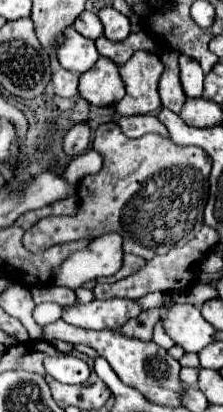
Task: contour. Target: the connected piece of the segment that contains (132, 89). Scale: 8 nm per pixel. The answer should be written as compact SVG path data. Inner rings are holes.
M135 51L133 57L119 67L125 83L125 97L115 105L117 115L145 115L161 107L157 83L163 73L163 61L159 55L149 51Z

